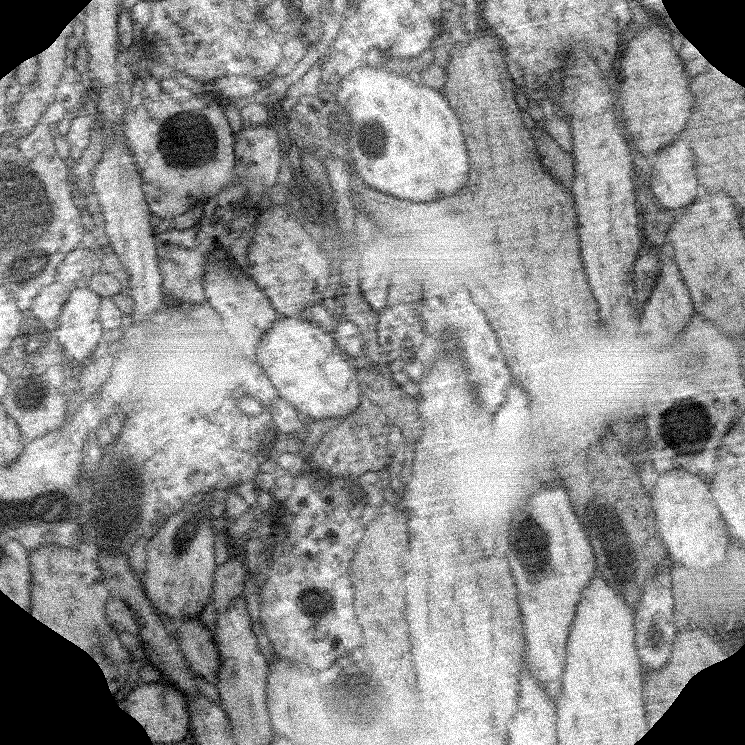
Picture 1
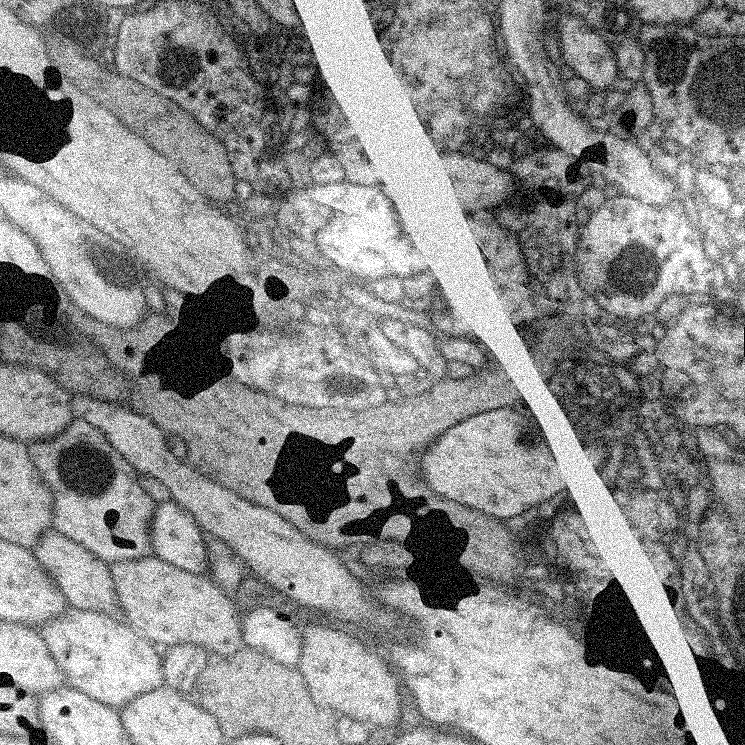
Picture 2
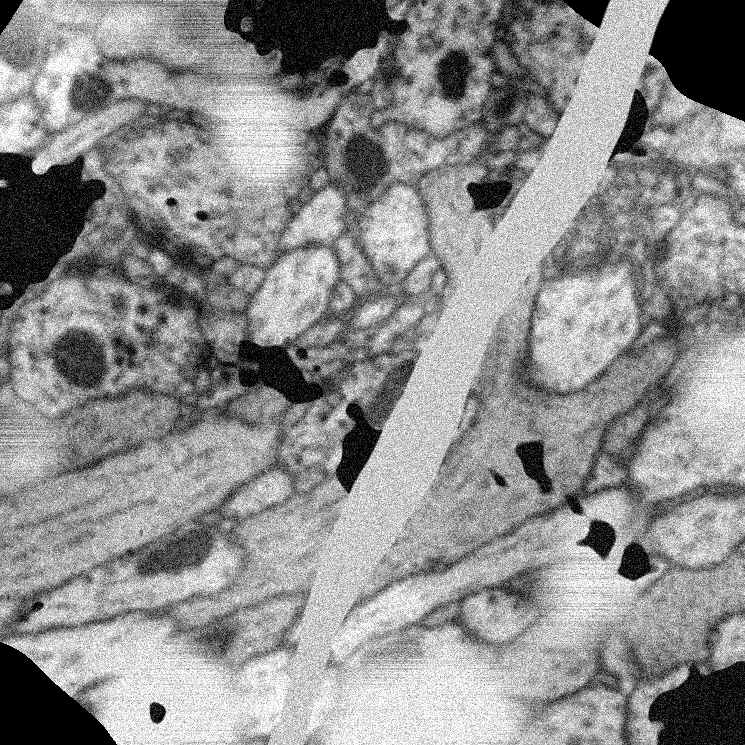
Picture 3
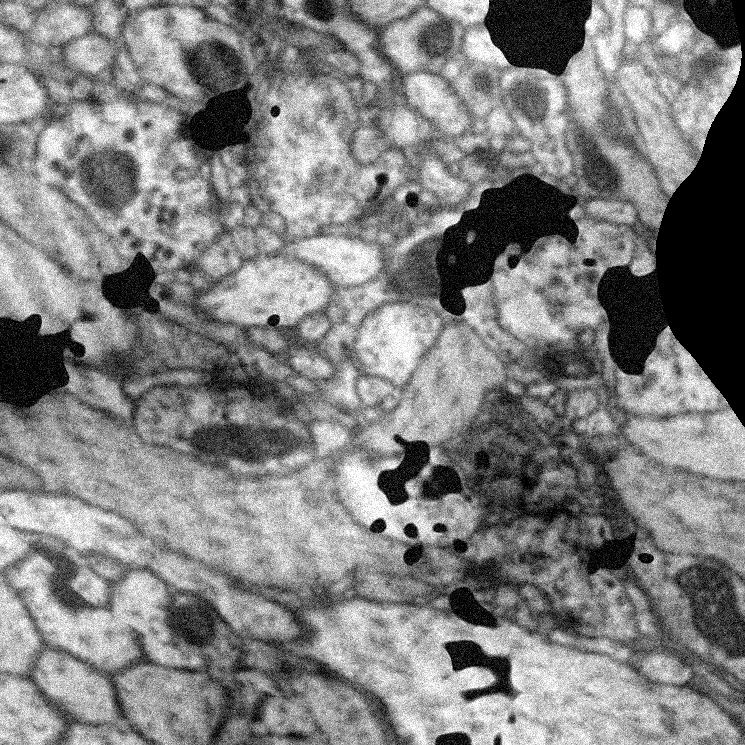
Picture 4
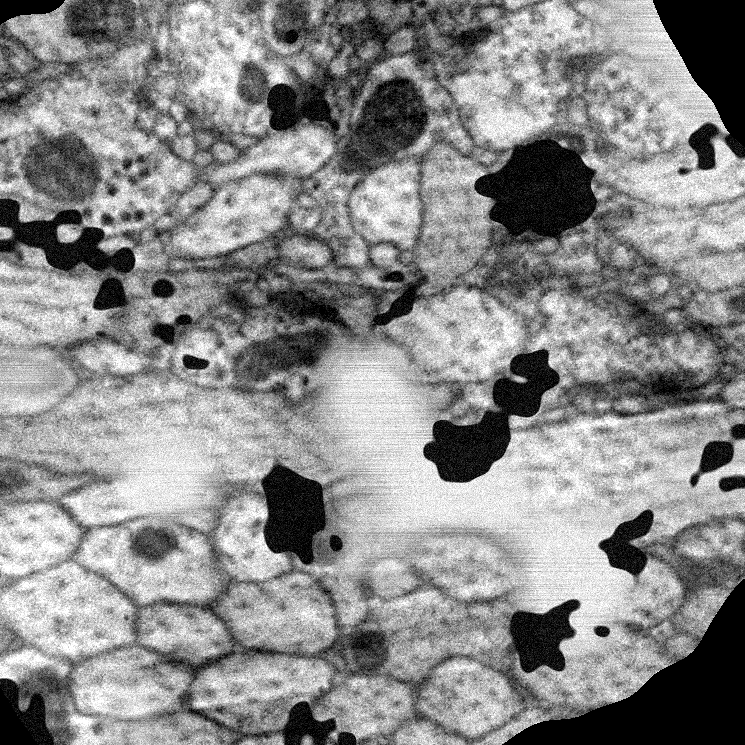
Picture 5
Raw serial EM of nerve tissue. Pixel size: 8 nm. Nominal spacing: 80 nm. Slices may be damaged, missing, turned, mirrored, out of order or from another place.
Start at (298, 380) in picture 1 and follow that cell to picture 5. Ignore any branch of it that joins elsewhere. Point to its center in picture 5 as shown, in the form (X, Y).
(243, 211)

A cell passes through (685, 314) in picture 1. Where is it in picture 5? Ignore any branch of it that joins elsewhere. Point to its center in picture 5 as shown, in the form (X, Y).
(252, 542)

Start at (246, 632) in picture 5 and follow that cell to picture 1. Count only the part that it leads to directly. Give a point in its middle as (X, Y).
(722, 270)

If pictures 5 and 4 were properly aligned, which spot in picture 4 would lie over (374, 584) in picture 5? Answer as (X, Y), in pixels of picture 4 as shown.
(258, 713)

